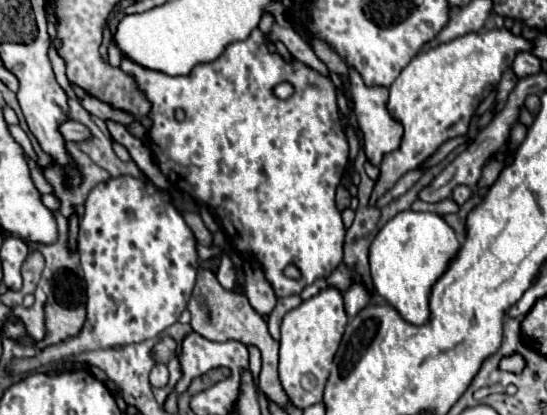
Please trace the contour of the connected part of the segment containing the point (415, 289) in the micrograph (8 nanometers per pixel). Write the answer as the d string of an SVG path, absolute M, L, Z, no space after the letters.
M399 212L375 236L369 250L371 278L375 292L381 294L411 324L429 320L429 290L447 270L449 260L459 250L459 240L449 224L433 212Z

